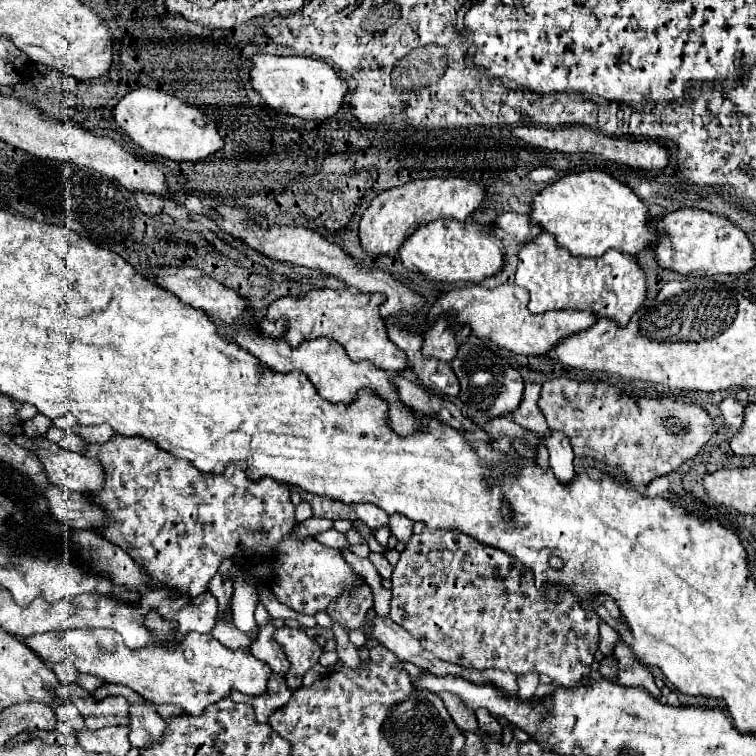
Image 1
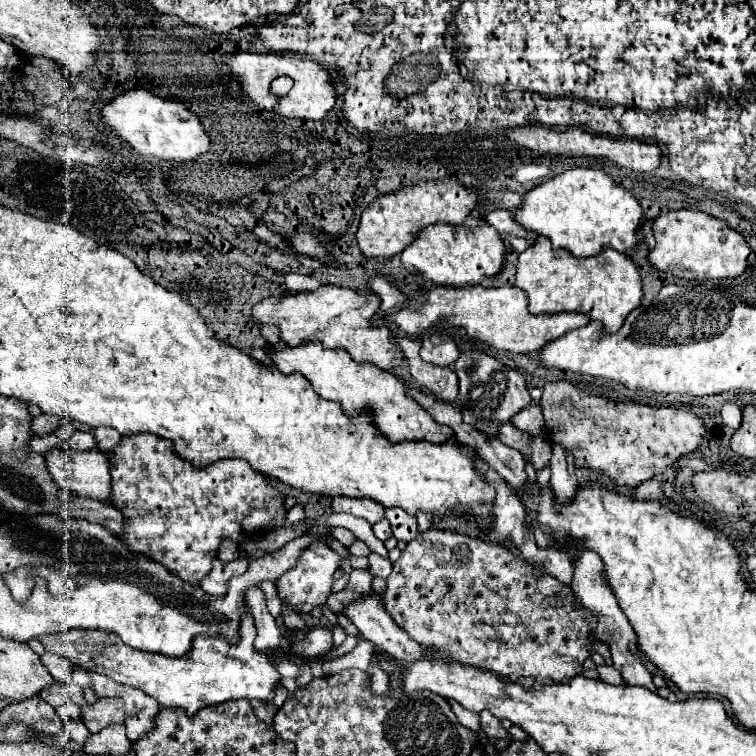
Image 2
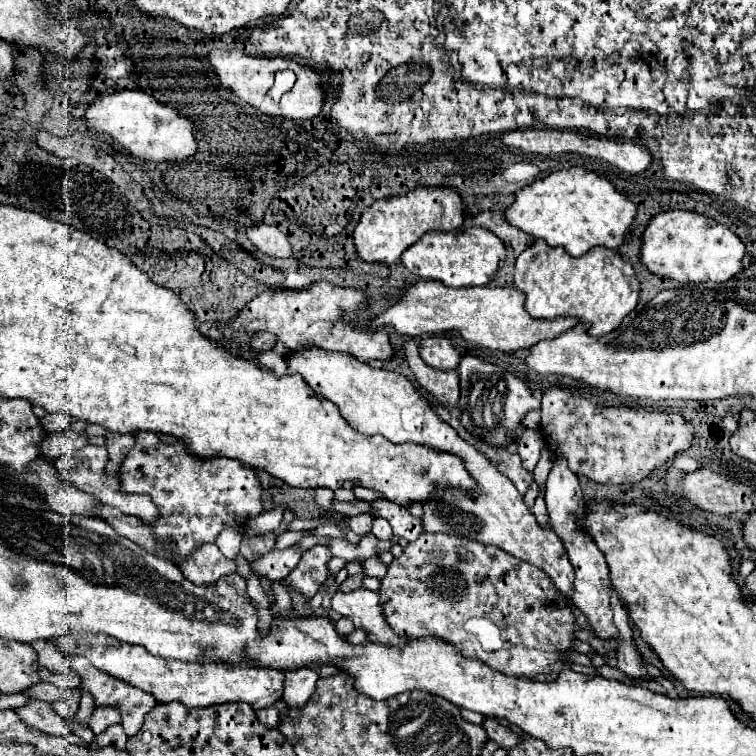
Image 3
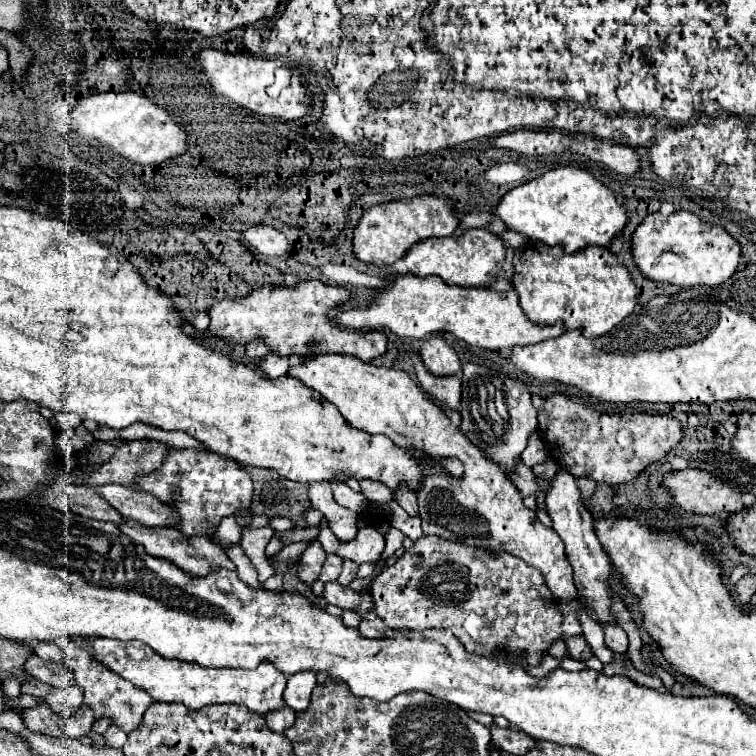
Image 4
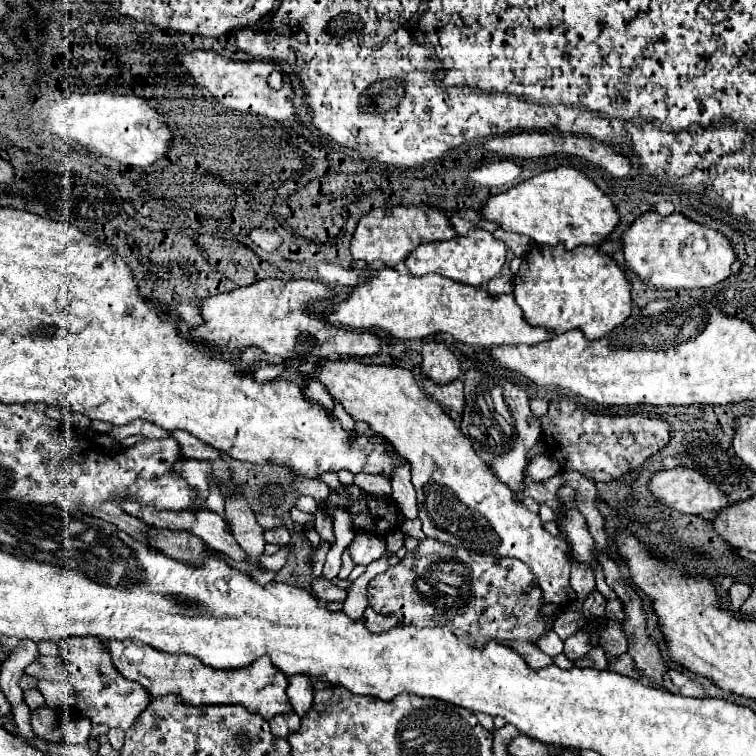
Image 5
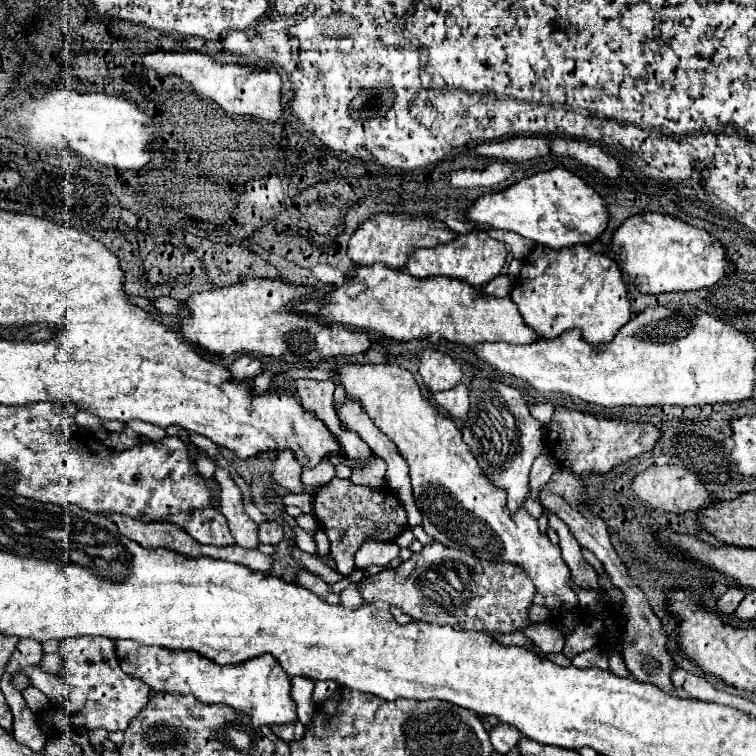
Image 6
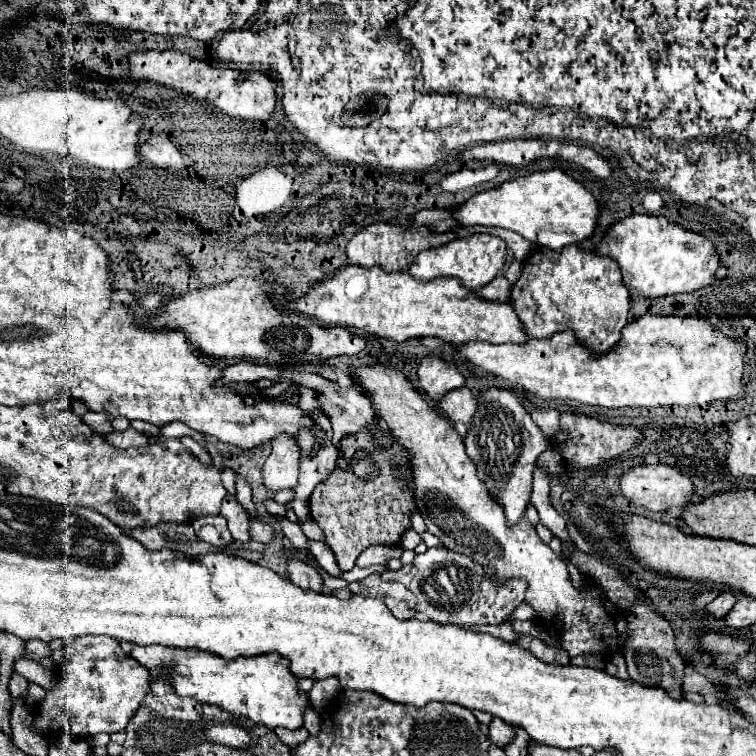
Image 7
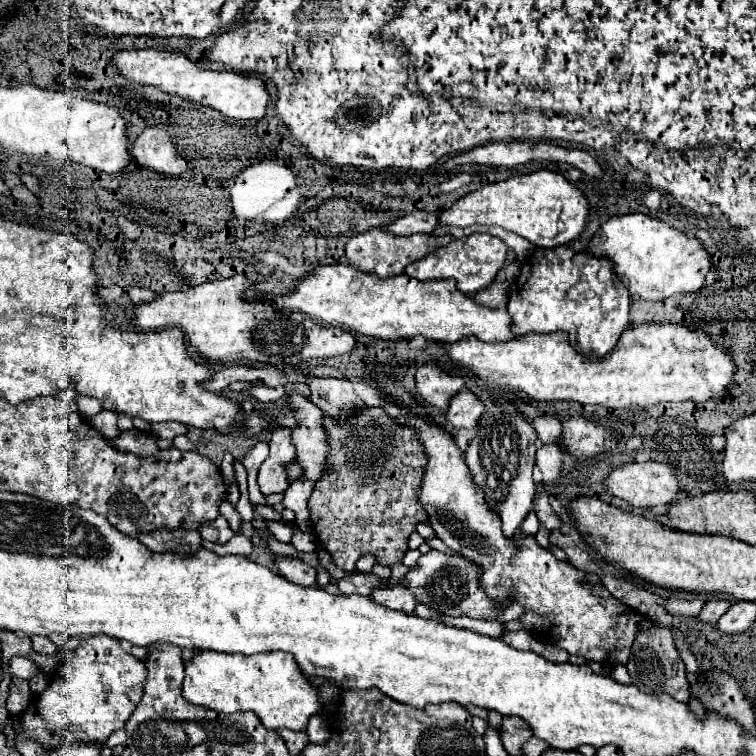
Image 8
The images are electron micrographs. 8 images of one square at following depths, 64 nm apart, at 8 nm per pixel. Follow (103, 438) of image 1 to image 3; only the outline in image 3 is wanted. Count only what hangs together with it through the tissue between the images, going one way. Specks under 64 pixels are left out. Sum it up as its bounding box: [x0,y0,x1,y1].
[105,431,136,476]

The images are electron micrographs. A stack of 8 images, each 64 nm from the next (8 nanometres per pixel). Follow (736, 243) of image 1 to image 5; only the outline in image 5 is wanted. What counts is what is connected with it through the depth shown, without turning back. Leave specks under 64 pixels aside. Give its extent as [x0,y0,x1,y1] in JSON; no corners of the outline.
[622,212,736,288]

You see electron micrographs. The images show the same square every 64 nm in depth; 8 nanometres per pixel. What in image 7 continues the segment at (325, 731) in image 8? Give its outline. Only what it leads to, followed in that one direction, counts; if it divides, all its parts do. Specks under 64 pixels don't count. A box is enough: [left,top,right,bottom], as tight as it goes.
[304,707,320,735]

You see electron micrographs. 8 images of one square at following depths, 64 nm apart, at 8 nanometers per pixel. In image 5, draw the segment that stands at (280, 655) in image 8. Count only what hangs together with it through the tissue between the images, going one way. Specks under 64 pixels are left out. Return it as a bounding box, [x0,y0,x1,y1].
[108,642,292,720]

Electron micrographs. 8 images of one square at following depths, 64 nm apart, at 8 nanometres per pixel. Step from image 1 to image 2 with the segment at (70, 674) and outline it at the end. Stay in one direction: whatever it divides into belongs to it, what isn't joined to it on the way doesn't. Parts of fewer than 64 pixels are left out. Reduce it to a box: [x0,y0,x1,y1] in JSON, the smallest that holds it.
[40,650,74,682]

